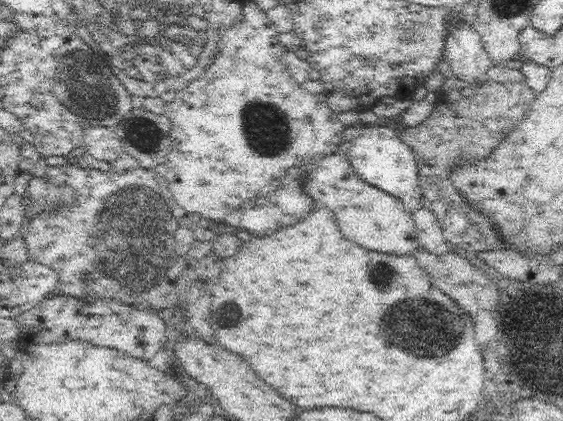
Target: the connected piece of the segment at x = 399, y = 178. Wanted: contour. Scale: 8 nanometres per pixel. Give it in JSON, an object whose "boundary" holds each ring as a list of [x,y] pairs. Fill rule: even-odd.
{"boundary":[[[366,125],[354,139],[346,156],[362,180],[397,197],[409,213],[422,207],[423,195],[418,183],[418,168],[414,152],[406,142],[402,141],[396,130],[387,128],[385,125]]]}

